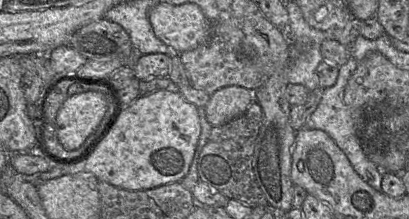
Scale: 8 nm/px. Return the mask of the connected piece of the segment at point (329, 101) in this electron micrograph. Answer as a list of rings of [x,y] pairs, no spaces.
[[[353,57],[339,68],[339,75],[336,83],[327,89],[324,89],[322,99],[316,110],[307,119],[304,127],[309,129],[319,129],[326,132],[345,153],[351,165],[357,174],[372,188],[381,191],[383,172],[375,163],[369,160],[366,155],[366,145],[363,143],[361,136],[357,130],[349,108],[344,103],[345,88],[349,78],[358,66],[358,60]]]

